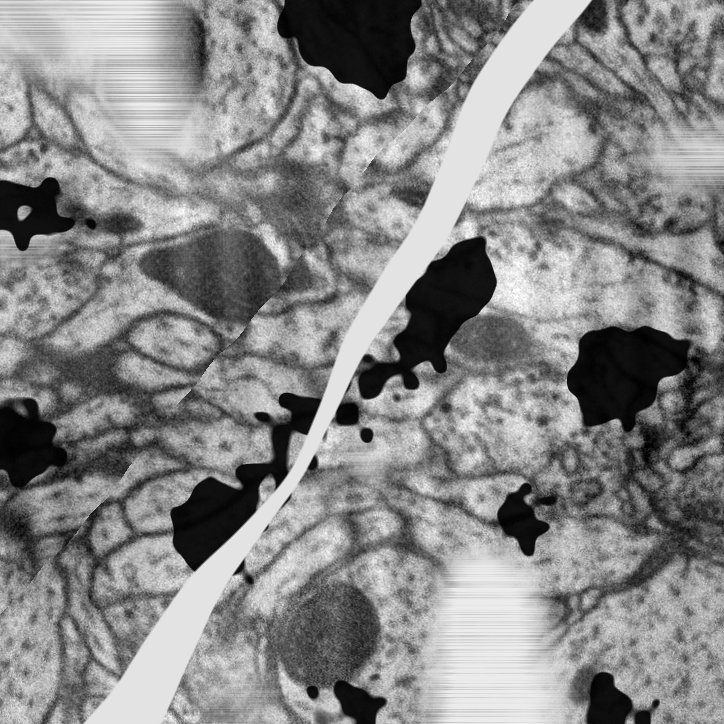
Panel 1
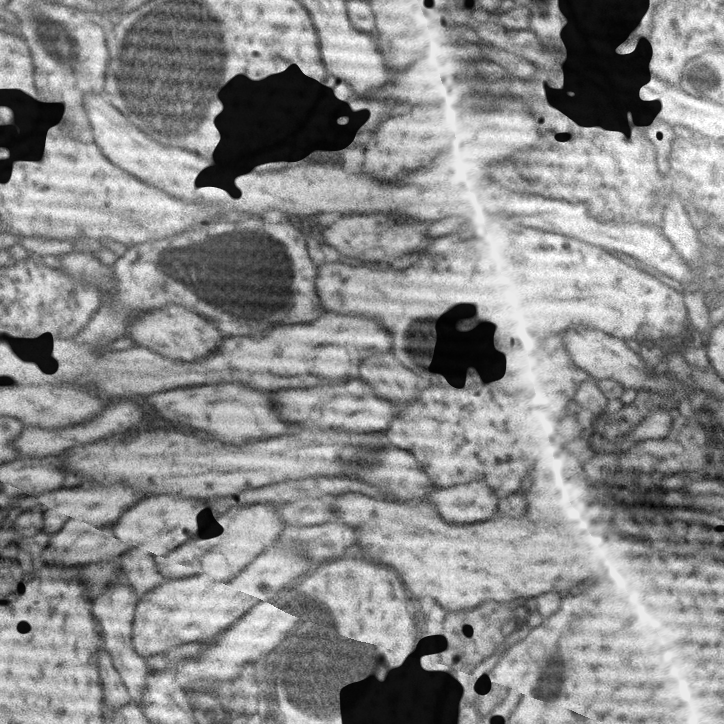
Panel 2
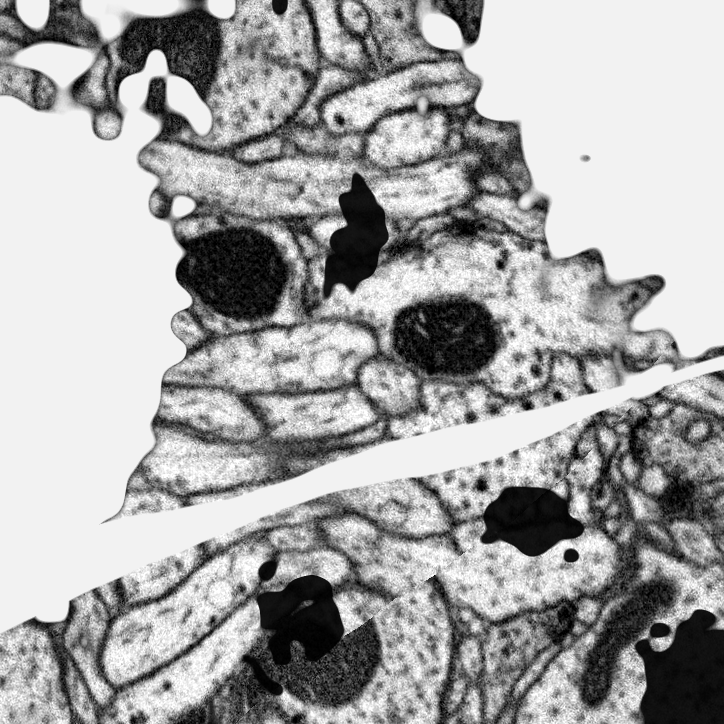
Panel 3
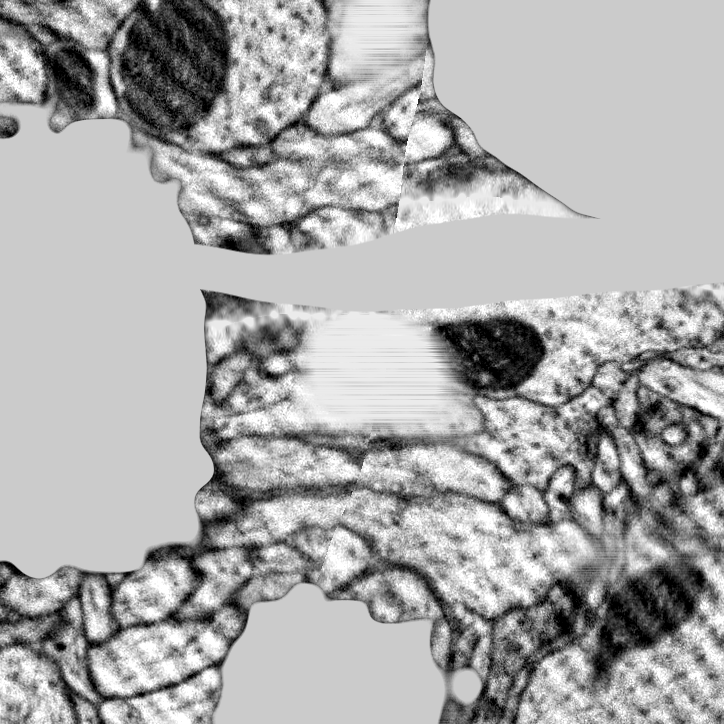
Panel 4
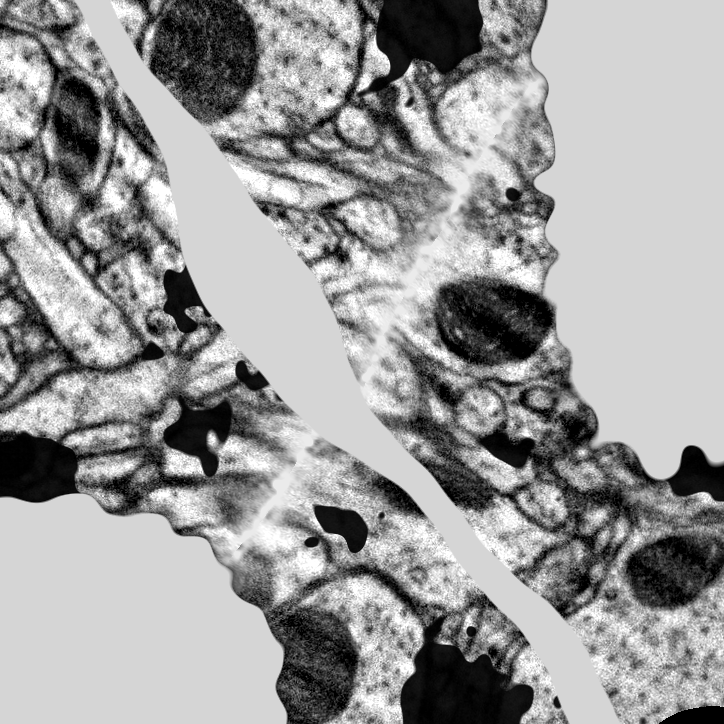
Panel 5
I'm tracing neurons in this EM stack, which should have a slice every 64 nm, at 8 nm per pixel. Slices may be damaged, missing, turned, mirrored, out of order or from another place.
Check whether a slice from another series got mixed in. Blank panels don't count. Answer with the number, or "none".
none

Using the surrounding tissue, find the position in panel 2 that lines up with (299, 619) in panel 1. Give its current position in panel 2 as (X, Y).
(301, 644)

